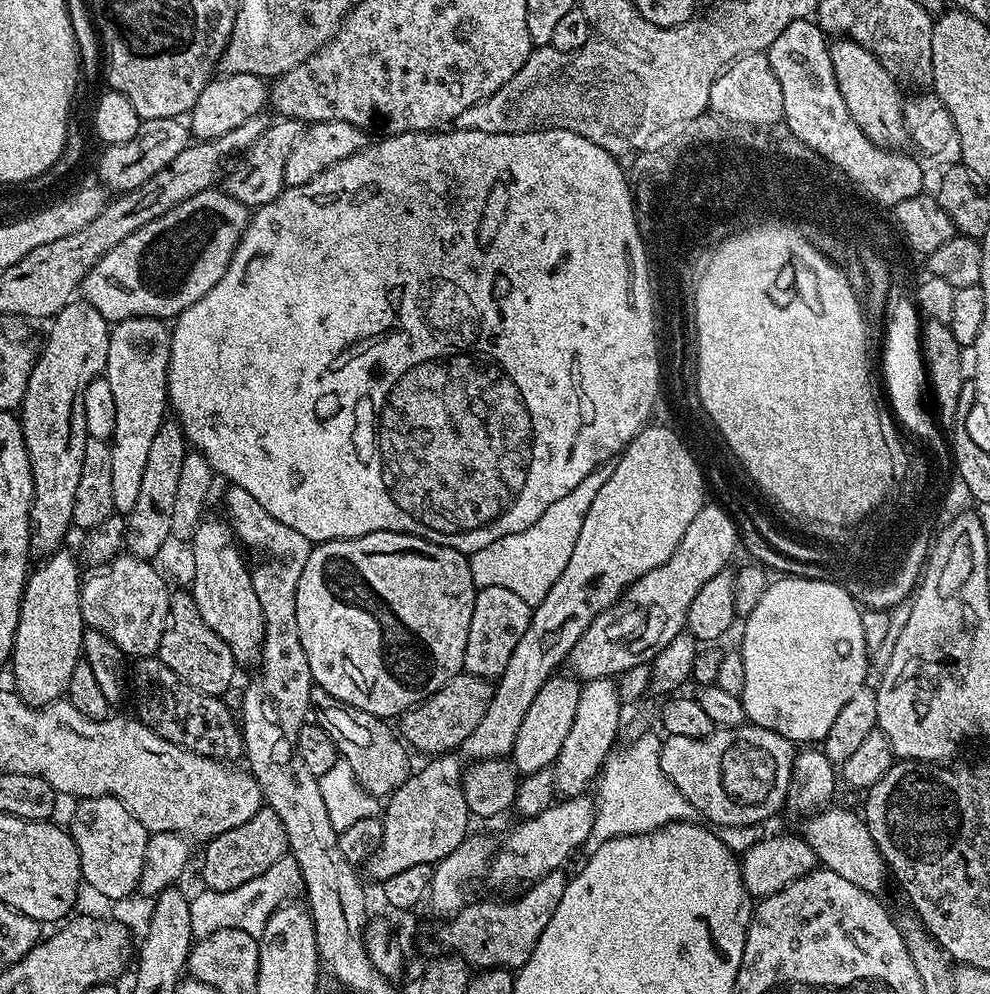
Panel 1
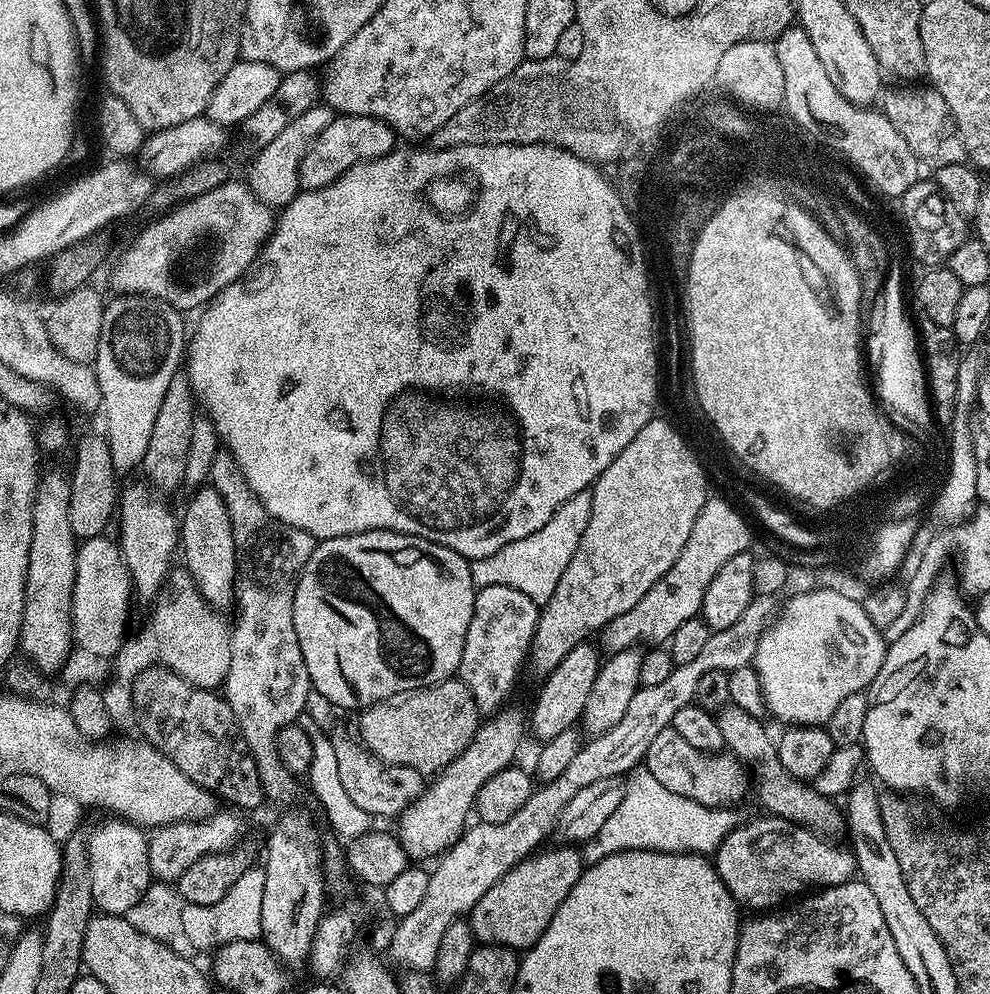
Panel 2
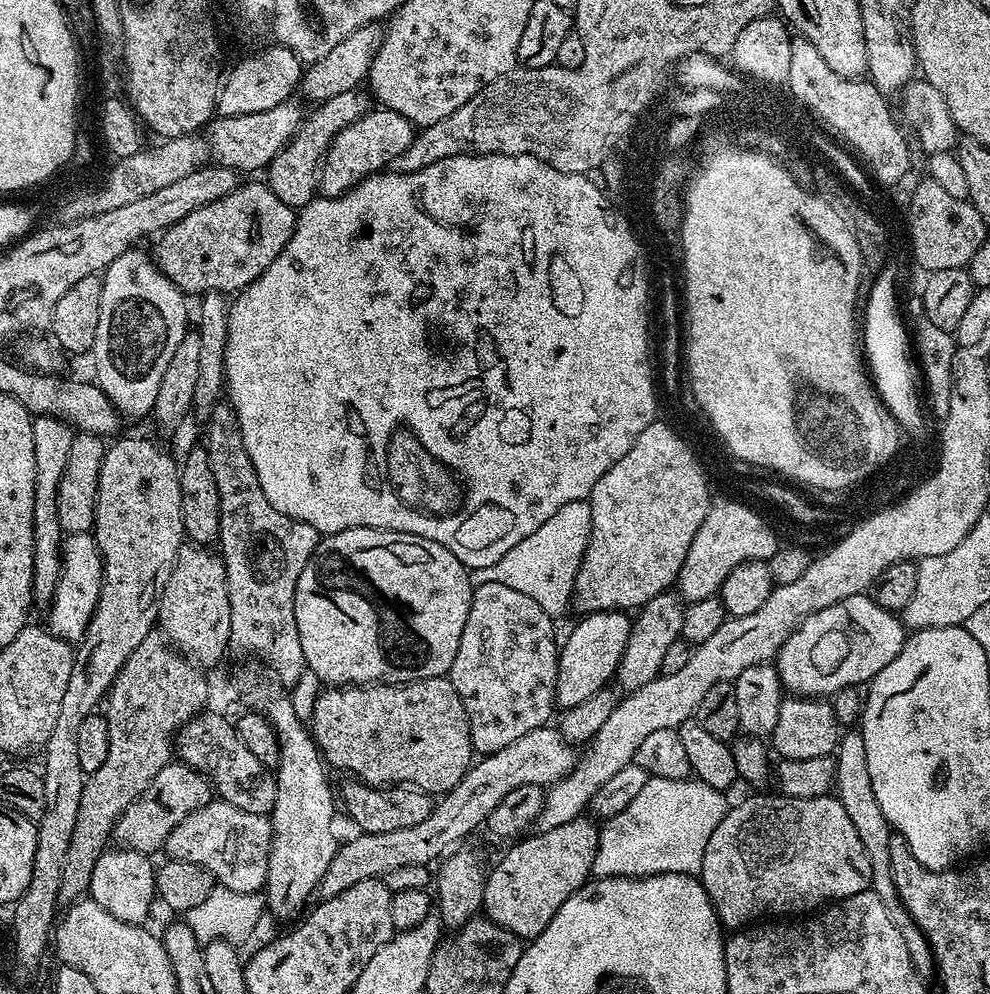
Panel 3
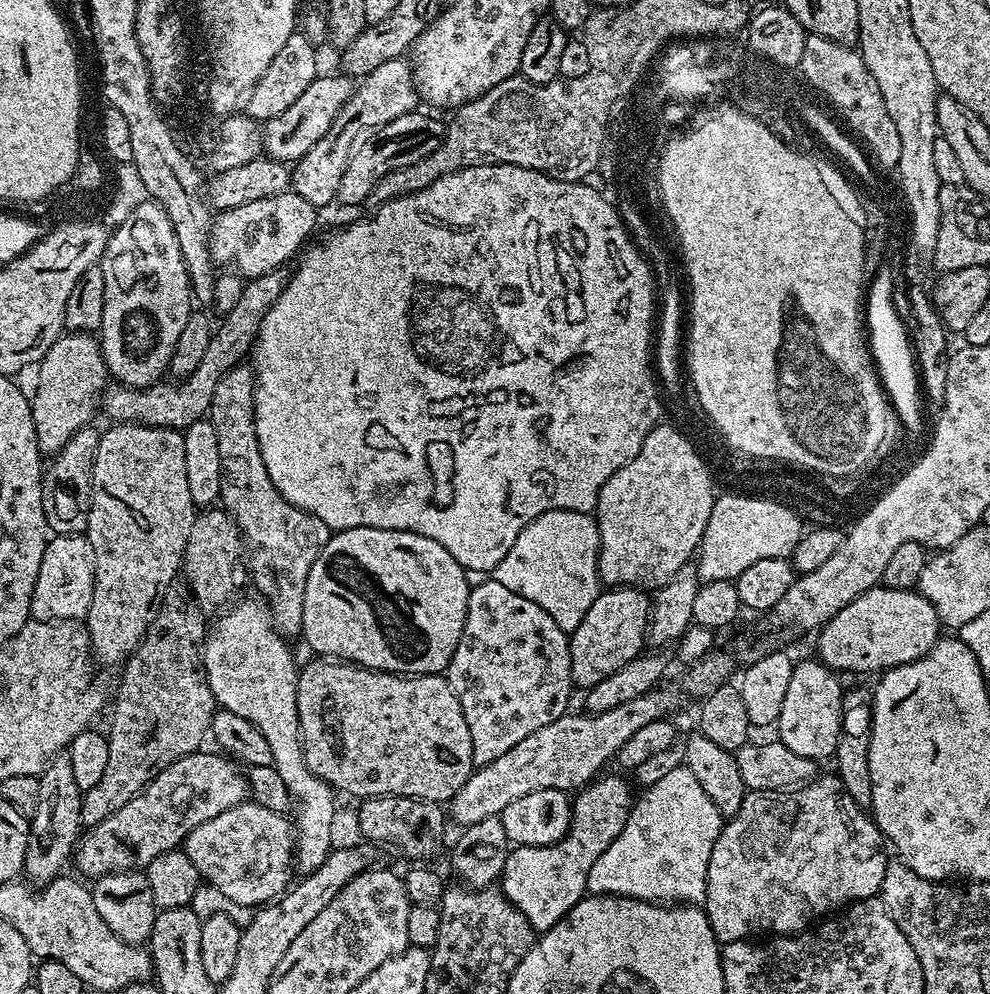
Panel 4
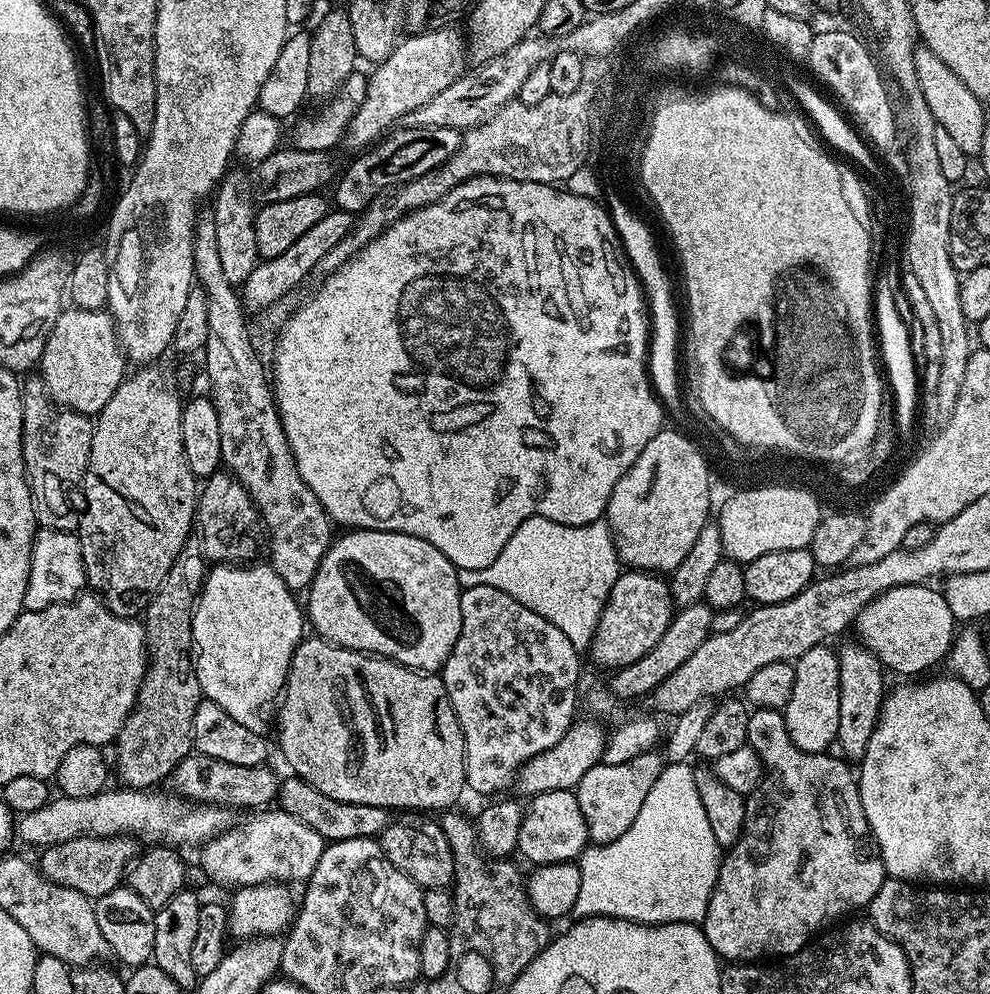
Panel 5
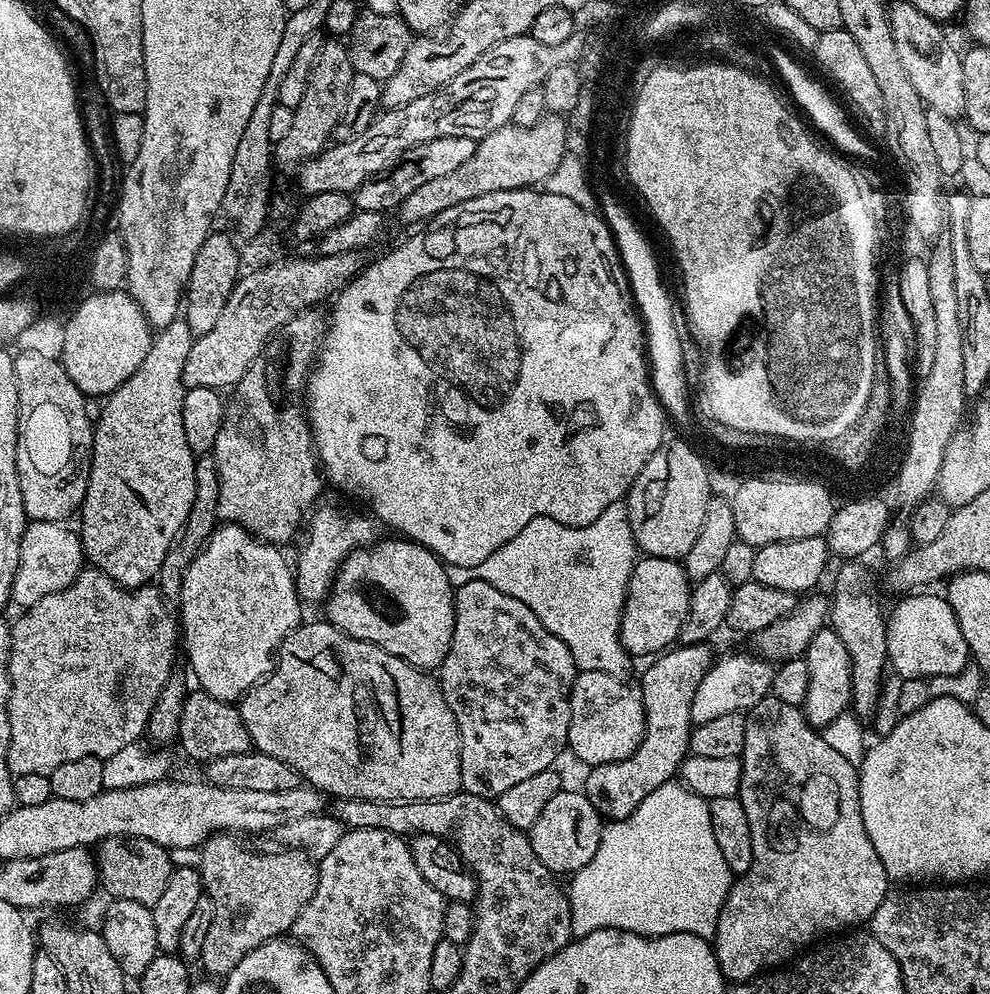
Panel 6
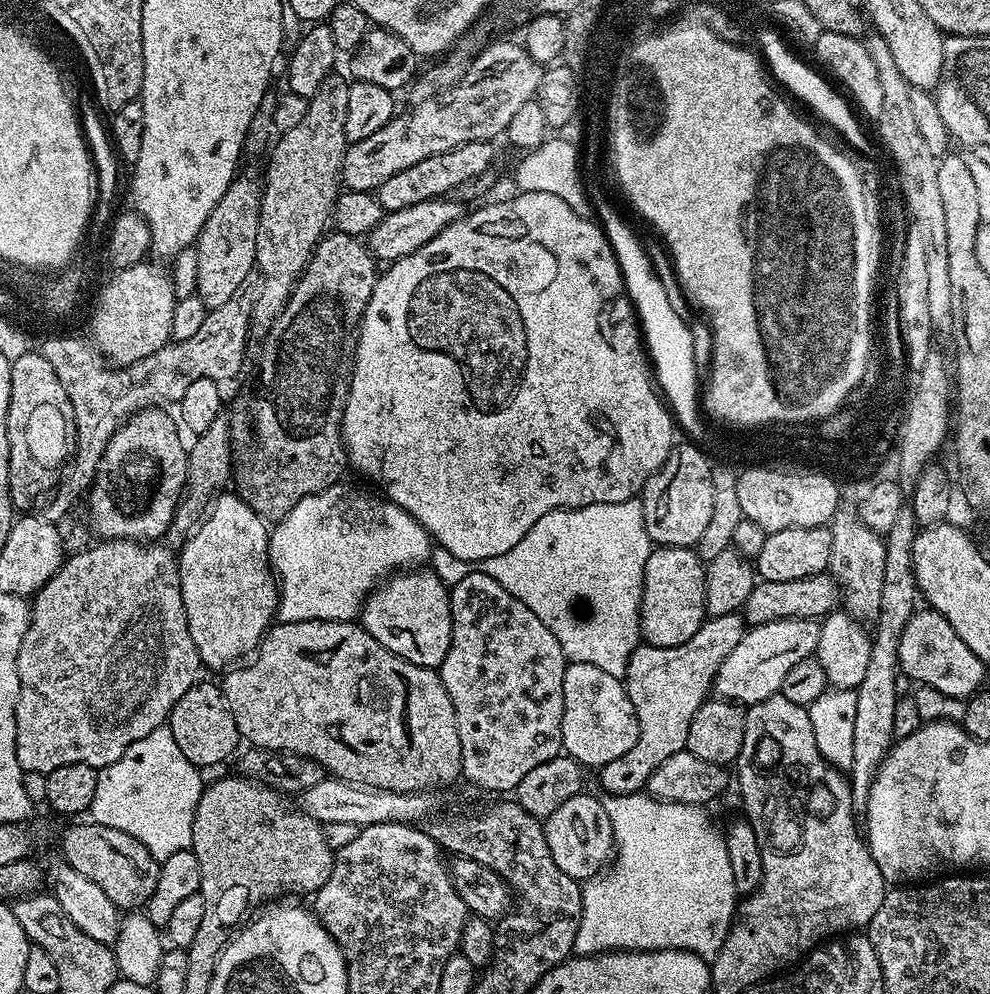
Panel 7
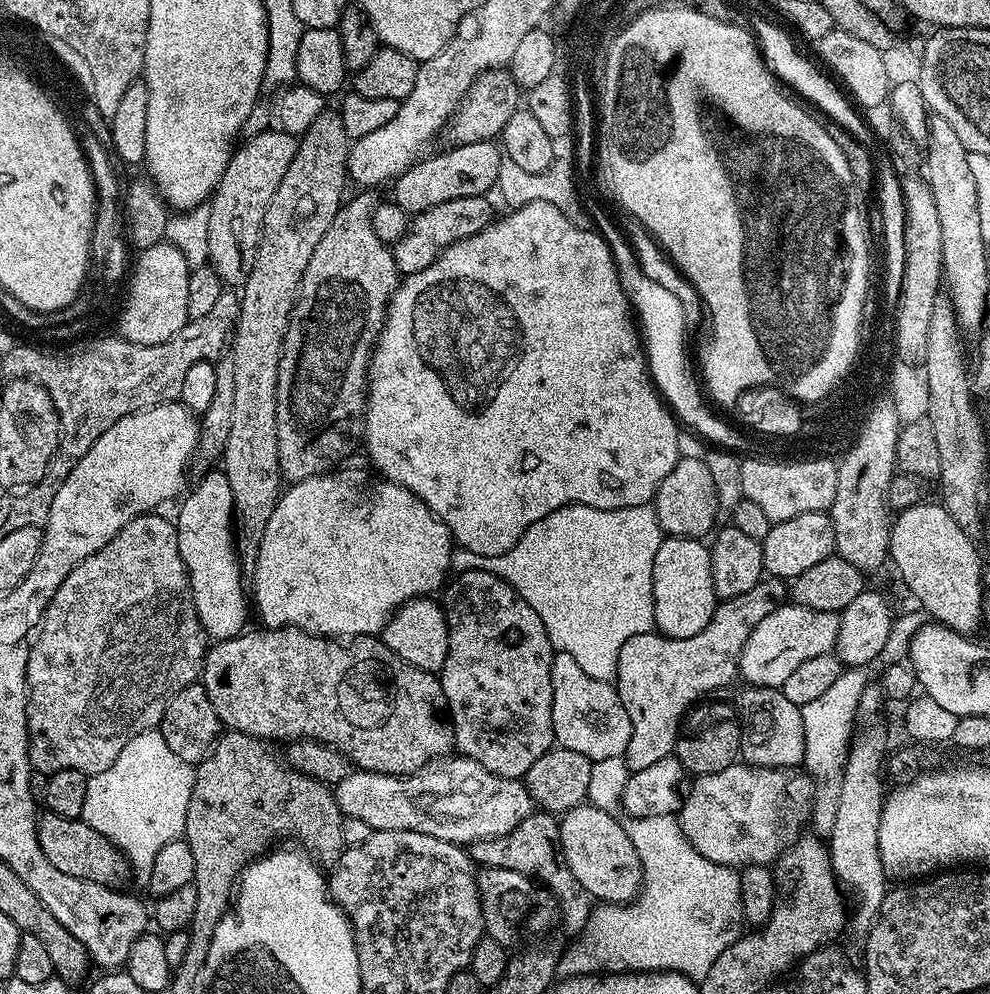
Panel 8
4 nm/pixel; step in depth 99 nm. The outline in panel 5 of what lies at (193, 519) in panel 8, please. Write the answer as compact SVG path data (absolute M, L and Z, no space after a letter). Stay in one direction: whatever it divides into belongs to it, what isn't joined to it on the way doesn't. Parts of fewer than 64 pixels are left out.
M217 563L207 569L204 584L192 612L192 652L196 677L203 699L213 700L230 718L242 722L249 730L261 734L269 731L270 720L264 717L264 707L283 693L294 650L306 636L306 612L296 601L297 593L282 582L271 563Z

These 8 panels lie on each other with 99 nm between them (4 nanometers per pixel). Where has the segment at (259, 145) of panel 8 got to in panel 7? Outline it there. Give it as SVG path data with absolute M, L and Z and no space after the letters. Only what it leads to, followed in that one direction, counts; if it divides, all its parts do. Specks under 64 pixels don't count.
M237 175L232 185L218 198L218 206L210 210L206 226L202 226L200 237L196 239L198 254L198 286L196 295L206 302L209 310L223 306L234 298L247 284L248 275L253 275L256 267L256 235L260 217L260 193L262 184L252 176Z

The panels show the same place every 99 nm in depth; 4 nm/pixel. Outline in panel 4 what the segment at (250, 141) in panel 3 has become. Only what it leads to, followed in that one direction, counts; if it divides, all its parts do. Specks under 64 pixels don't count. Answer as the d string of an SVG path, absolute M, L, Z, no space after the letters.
M347 74L340 76L317 75L310 86L306 86L306 91L295 100L287 110L282 110L274 118L263 121L263 155L269 156L271 160L280 160L283 164L291 165L302 158L330 126L334 126L334 118L338 118L338 110L346 106L346 102L351 98L354 91L353 77Z

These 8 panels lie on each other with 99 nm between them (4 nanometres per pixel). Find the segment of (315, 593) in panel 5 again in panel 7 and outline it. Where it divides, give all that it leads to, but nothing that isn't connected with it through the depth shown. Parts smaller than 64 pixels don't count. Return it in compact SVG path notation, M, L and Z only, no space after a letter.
M404 570L387 577L364 597L358 620L386 650L414 666L439 669L450 650L451 601L449 585L441 582L436 572Z

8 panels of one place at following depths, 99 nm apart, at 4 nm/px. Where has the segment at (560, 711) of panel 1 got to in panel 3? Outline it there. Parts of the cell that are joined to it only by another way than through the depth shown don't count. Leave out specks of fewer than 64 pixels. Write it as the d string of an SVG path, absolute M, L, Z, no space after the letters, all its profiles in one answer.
M627 611L590 612L572 628L568 637L563 637L558 648L558 678L556 679L556 708L563 710L586 702L586 698L598 694L598 690L613 683L622 652L630 638L633 617Z

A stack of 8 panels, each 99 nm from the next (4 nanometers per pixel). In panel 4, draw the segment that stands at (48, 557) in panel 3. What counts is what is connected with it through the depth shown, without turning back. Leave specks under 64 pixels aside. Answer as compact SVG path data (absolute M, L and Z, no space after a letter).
M65 331L46 350L35 372L36 393L31 393L30 403L36 441L41 453L55 454L78 430L93 423L92 415L97 415L100 396L110 380L108 367L95 335Z

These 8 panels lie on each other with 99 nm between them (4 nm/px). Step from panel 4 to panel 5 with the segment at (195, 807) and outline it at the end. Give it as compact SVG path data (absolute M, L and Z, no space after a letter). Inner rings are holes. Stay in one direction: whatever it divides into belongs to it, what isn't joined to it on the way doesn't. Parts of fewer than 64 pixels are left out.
M193 754L187 756L174 769L170 777L170 788L175 795L187 798L198 804L218 804L221 806L229 806L236 810L239 810L240 807L248 808L244 810L264 810L271 805L268 804L271 800L273 803L277 799L280 792L280 782L281 777L279 775L275 776L268 769L268 766L264 764L259 764L258 766L234 766L234 762L222 762L218 758ZM79 836L70 838L61 844L52 844L39 853L38 867L42 875L58 886L70 886L70 890L78 890L90 898L99 898L110 890L121 887L130 861L138 855L137 841L130 836Z

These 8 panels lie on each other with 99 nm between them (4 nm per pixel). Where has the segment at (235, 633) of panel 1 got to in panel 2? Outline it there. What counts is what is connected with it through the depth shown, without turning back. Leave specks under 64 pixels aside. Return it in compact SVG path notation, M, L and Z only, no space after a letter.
M210 486L197 487L191 494L193 496L189 498L188 505L184 508L184 516L182 512L178 520L178 540L182 545L182 552L184 548L183 567L188 569L189 574L194 578L194 582L202 594L202 598L206 598L206 602L211 608L217 610L225 610L224 608L231 609L236 603L236 551L234 550L234 530L230 530L230 514L226 514L226 502L222 502L222 494L218 494L218 490L214 490Z

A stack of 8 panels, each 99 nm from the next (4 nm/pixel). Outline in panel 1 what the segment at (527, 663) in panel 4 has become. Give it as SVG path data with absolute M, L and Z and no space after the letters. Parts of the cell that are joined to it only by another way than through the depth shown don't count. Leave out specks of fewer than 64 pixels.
M486 586L477 591L474 598L474 614L470 614L470 634L466 634L464 672L469 676L481 676L484 680L495 681L506 670L514 646L518 646L526 626L530 626L533 605L522 602L518 594L503 586Z

